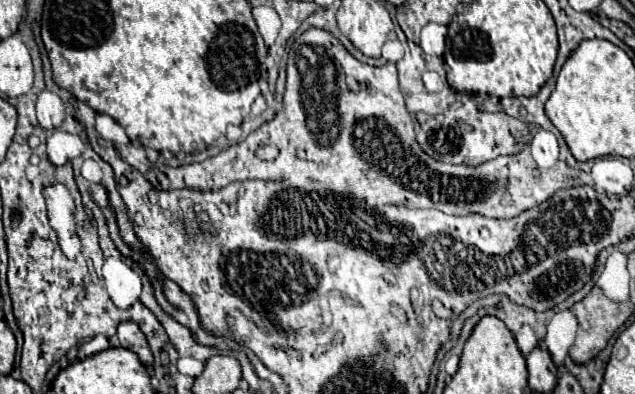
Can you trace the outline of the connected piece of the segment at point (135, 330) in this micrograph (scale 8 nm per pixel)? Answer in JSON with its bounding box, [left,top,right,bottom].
[118,321,152,365]

